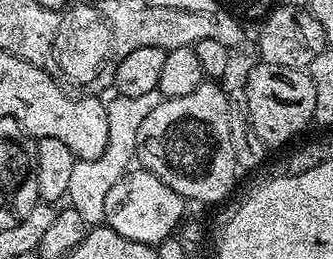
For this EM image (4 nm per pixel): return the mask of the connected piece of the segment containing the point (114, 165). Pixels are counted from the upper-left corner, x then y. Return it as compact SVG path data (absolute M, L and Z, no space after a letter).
M153 90L144 95L114 96L113 101L106 104L108 111L108 143L103 155L95 160L78 160L71 169L70 182L66 193L66 200L70 208L79 211L83 216L86 226L95 227L104 222L107 192L124 176L130 168L132 157L138 152L138 133L143 119L155 109L161 100L160 92Z

